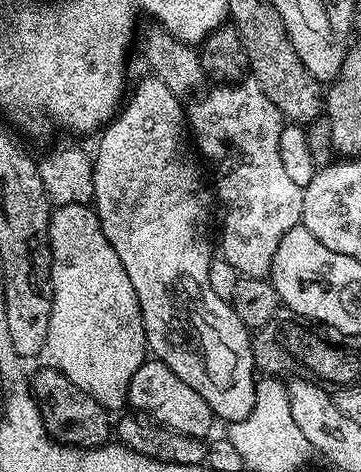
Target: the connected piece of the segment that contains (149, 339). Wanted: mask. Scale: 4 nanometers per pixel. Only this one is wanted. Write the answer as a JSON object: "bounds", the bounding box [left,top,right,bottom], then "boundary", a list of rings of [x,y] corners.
{"bounds":[92,75,258,423],"boundary":[[[145,75],[134,89],[132,86],[123,108],[100,130],[97,139],[97,153],[92,158],[92,204],[97,210],[101,230],[111,247],[115,247],[137,292],[148,352],[156,360],[167,363],[187,387],[199,391],[211,407],[214,418],[221,420],[222,417],[225,423],[247,419],[251,407],[255,407],[258,382],[258,378],[253,377],[253,338],[250,329],[241,322],[239,315],[235,315],[232,304],[215,295],[211,287],[208,272],[215,249],[209,246],[209,237],[201,230],[211,193],[205,190],[205,181],[197,166],[199,157],[187,136],[187,109],[182,98],[176,97],[171,87],[158,77]]]}

